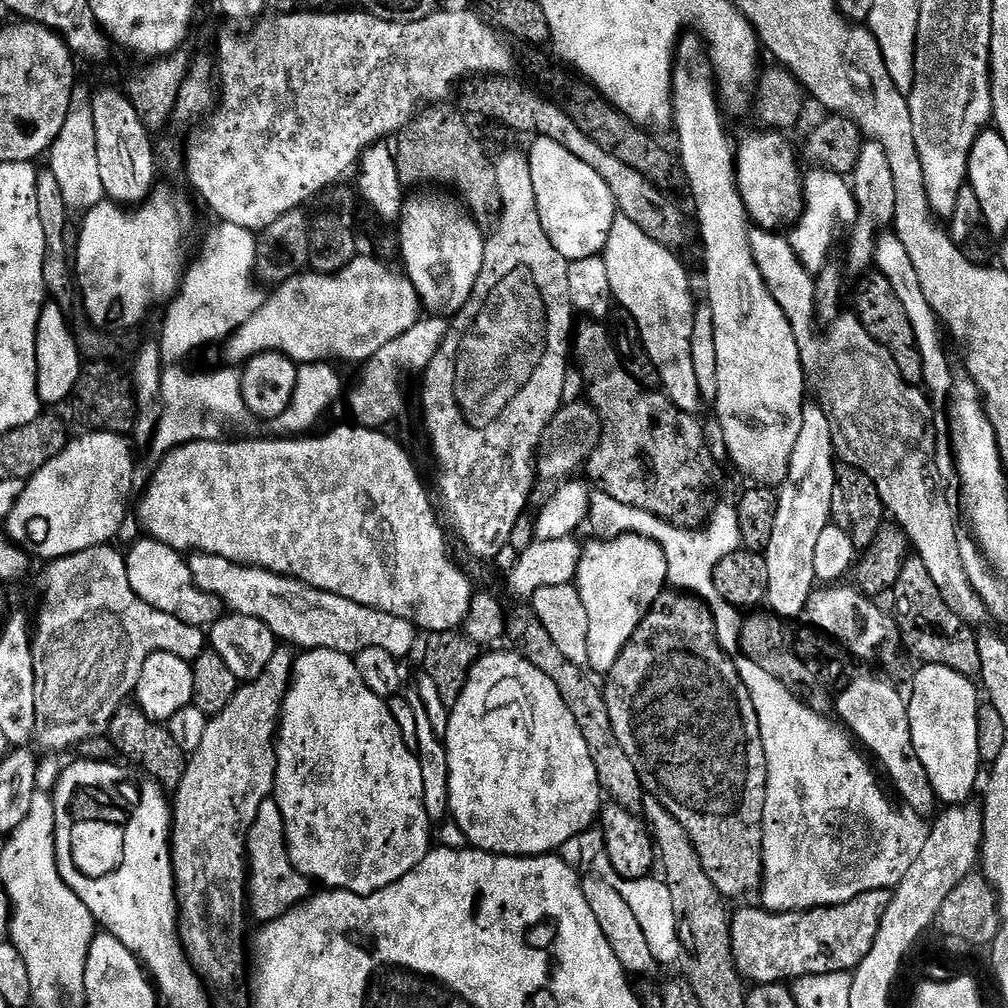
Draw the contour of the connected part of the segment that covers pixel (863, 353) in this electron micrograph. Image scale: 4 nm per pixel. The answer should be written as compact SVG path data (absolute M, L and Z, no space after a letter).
M759 226L753 227L750 232L752 238L752 253L754 254L754 262L758 266L758 270L762 274L762 278L766 282L766 286L770 290L770 294L774 298L774 302L778 302L778 306L782 306L782 314L786 314L786 318L790 322L790 326L794 330L794 342L798 342L798 354L800 361L804 367L804 374L807 383L821 396L822 407L828 414L828 421L832 423L832 445L836 448L836 458L841 465L857 468L862 474L866 474L866 478L870 478L870 482L874 482L874 486L878 490L878 494L882 498L887 515L891 517L895 523L899 524L901 530L907 534L909 540L912 541L912 547L915 555L922 558L922 562L926 562L926 570L930 573L930 578L934 578L934 586L938 586L938 594L942 594L942 602L946 602L946 606L954 614L958 614L958 618L962 618L969 626L977 626L984 620L984 612L986 613L986 605L984 600L974 590L974 586L970 582L970 578L966 578L966 570L962 566L962 556L960 554L960 540L956 536L956 522L952 518L952 510L947 502L940 497L940 488L936 485L938 481L938 473L934 467L934 456L930 451L930 440L928 444L928 404L930 400L927 395L917 385L908 384L902 378L902 370L898 370L898 366L894 362L894 358L890 354L890 350L886 350L874 338L870 338L867 334L860 334L856 344L844 332L836 332L827 340L826 337L820 336L820 332L816 329L818 325L818 313L816 310L816 281L813 273L806 270L806 266L802 266L802 262L798 258L798 254L794 254L794 250L790 246L790 242L783 235L777 234L772 230L765 230Z

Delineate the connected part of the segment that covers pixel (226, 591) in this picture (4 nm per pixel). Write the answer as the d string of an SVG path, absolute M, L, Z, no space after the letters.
M205 552L193 555L188 560L188 568L196 585L219 600L229 613L266 622L277 641L293 649L338 650L342 654L355 657L362 650L377 647L378 650L387 650L391 656L397 658L405 658L415 648L417 651L418 629L406 622L406 618L398 618L377 608L350 602L350 598L318 590L290 576L280 576L277 572L266 571L265 568L249 568L246 564L235 564L226 558L218 558Z

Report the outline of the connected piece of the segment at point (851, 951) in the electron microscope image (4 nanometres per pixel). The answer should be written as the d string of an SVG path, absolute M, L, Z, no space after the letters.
M887 888L882 890L870 890L866 894L858 894L858 898L854 898L850 902L842 902L835 904L829 908L808 908L804 912L770 912L763 906L757 908L744 908L740 913L731 917L732 925L732 953L734 954L734 962L736 969L740 975L744 977L749 985L758 984L783 984L785 982L793 982L792 980L800 980L796 982L804 982L807 976L836 976L839 972L855 973L856 967L863 962L866 954L870 954L870 948L874 946L874 940L878 938L878 930L882 926L882 918L886 914L886 910L892 901L892 892Z

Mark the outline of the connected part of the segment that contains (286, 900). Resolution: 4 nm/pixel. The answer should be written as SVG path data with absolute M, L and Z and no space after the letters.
M275 799L262 802L258 818L248 835L248 895L246 897L250 916L260 920L261 925L274 922L313 895L314 888L308 877L302 875L290 862L288 843L282 822L282 810Z

